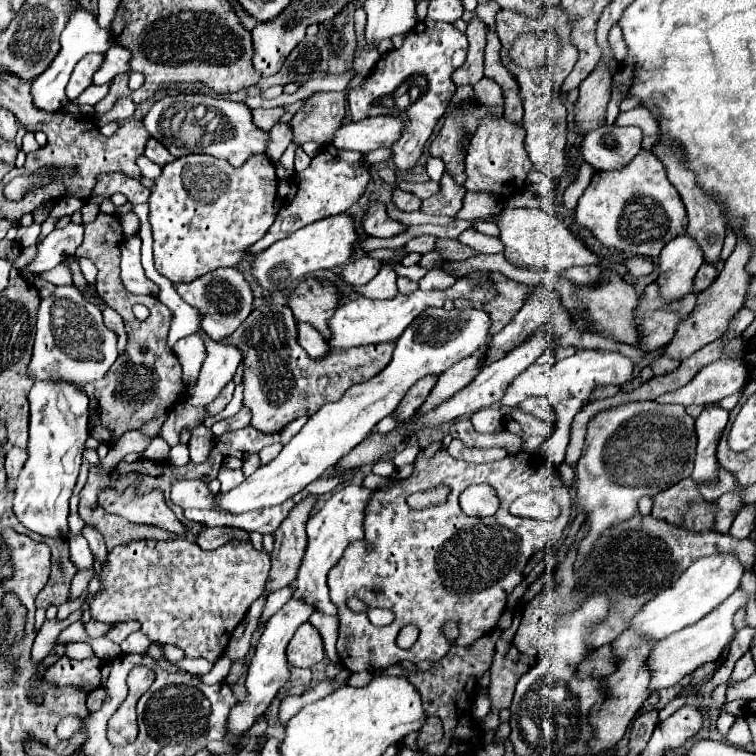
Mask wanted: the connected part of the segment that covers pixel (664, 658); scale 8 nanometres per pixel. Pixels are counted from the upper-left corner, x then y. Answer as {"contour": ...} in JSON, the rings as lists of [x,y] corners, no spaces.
{"contour":[[[739,588],[735,590],[735,594],[731,594],[723,606],[717,606],[715,610],[711,610],[711,614],[703,616],[699,622],[695,622],[695,626],[687,626],[663,640],[659,640],[649,656],[649,666],[651,666],[651,672],[653,672],[653,678],[651,678],[651,686],[649,690],[655,692],[655,690],[661,690],[661,688],[669,688],[669,686],[675,686],[681,682],[683,676],[691,674],[695,668],[703,666],[705,662],[713,662],[717,660],[723,650],[729,646],[729,642],[733,640],[733,634],[737,632],[735,626],[733,626],[733,616],[739,608],[747,608],[747,602],[749,602],[749,594]]]}

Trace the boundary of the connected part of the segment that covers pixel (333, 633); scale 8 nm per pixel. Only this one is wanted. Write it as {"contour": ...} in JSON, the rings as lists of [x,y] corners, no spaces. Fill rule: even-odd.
{"contour":[[[315,610],[309,618],[309,622],[319,630],[321,638],[323,638],[323,646],[325,646],[325,656],[337,664],[339,662],[339,654],[335,650],[335,642],[337,642],[337,632],[339,632],[339,618],[337,616],[327,616],[319,610]]]}

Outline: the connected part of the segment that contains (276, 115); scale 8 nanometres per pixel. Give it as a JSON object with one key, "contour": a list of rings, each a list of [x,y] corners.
{"contour":[[[282,107],[271,109],[257,108],[252,110],[253,123],[262,130],[269,131],[277,120],[286,112]]]}

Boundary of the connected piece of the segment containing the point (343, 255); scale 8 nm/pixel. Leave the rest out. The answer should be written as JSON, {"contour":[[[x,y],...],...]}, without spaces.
{"contour":[[[343,212],[331,218],[321,218],[319,222],[303,226],[291,236],[269,246],[265,252],[257,254],[253,262],[253,274],[265,290],[271,290],[271,292],[285,290],[289,288],[289,282],[309,276],[315,270],[321,270],[321,268],[325,270],[325,268],[335,268],[345,264],[353,256],[353,250],[359,242],[361,242],[361,236],[357,234],[357,226],[351,214]]]}

